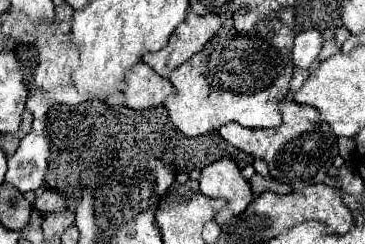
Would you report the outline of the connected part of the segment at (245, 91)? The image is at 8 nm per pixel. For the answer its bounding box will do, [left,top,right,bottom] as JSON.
[164,21,296,137]

